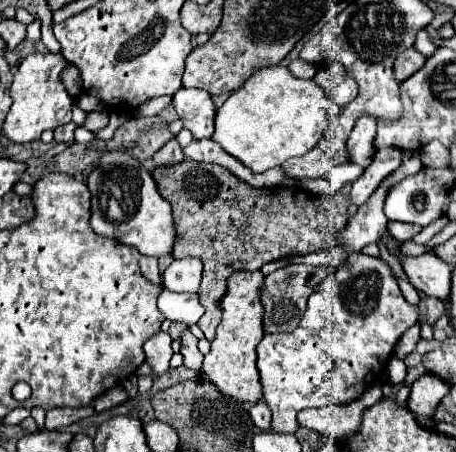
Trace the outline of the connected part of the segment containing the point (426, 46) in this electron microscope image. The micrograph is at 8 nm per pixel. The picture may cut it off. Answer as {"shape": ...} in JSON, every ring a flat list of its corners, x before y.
{"shape":[[421,29,421,33,417,33,413,47,415,47,421,55,425,55,425,57,431,57,431,53,437,49,437,47,431,43,431,37,427,35,425,29]]}

